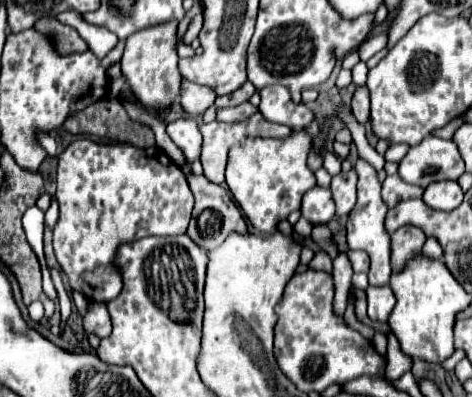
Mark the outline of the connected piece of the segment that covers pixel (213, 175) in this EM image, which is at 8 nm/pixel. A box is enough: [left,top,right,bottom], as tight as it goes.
[201,113,291,185]

